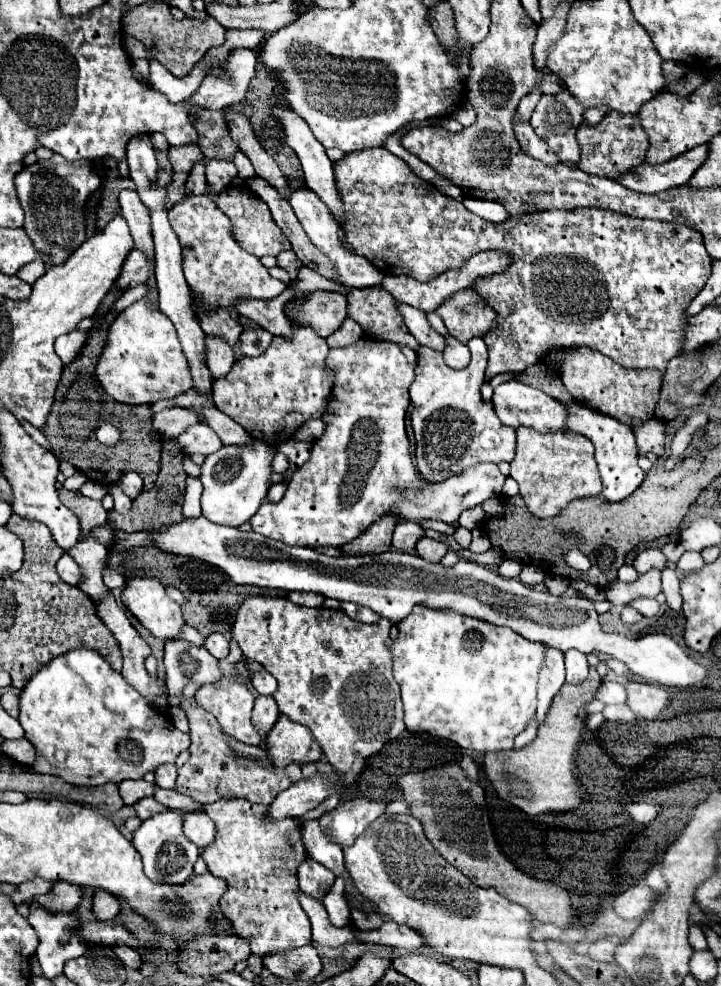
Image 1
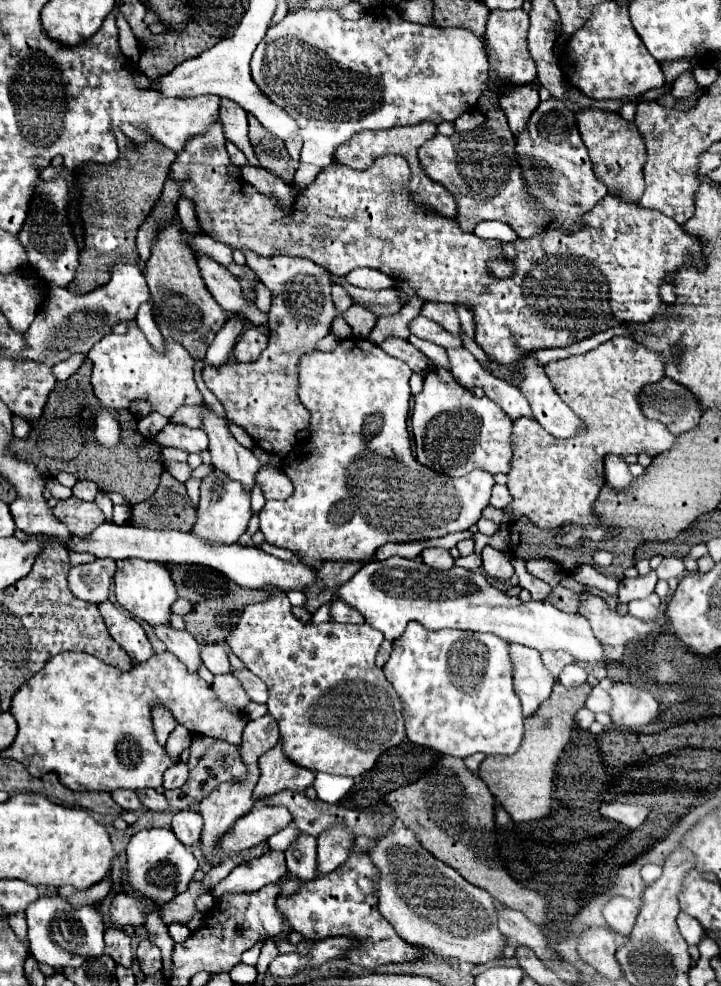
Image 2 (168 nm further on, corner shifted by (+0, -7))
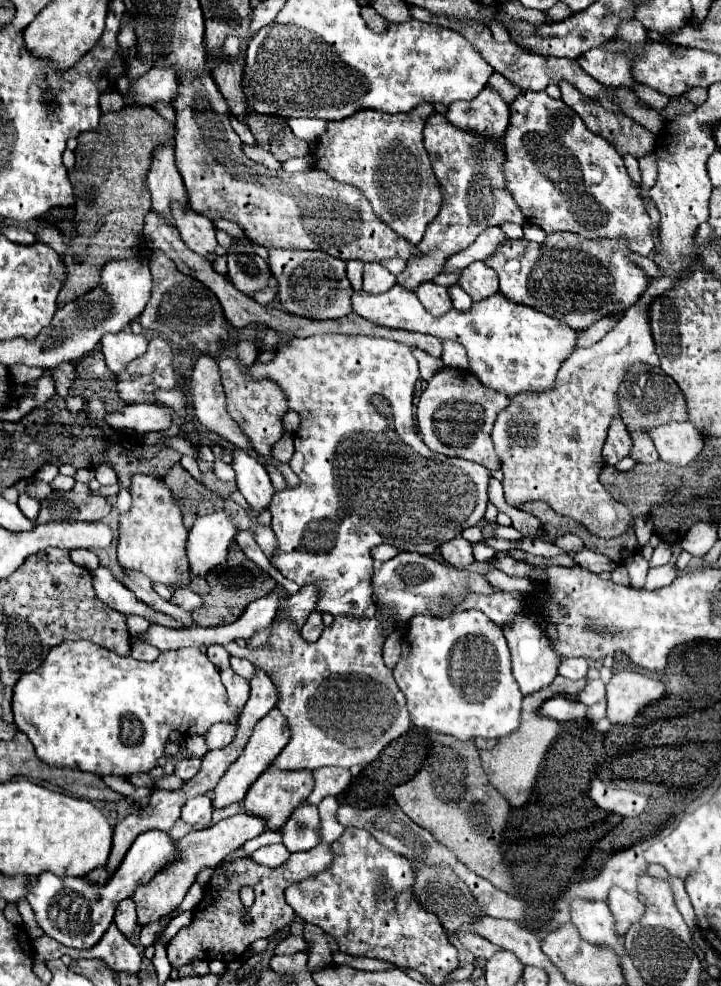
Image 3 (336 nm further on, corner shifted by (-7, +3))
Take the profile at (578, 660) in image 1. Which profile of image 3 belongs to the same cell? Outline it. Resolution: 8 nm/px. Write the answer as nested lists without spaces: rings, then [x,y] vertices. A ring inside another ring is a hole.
[[[565,658],[559,664],[559,674],[569,680],[581,680],[587,674],[587,660],[585,658]]]

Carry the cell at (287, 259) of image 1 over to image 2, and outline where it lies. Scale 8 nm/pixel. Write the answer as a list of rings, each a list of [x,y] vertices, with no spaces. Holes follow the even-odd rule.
[[[244,250],[244,256],[246,264],[272,292],[272,308],[268,312],[270,342],[256,362],[228,362],[220,368],[206,366],[204,382],[222,402],[226,418],[244,428],[256,446],[276,456],[286,456],[296,444],[296,432],[308,428],[310,412],[300,406],[296,396],[298,364],[304,354],[318,352],[316,344],[330,332],[332,318],[336,316],[330,298],[332,282],[322,266],[306,258],[262,258],[250,250]]]

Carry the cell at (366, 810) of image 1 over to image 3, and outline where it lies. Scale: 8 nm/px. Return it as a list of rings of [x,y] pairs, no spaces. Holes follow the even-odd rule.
[[[319,844],[315,850],[291,854],[291,858],[277,868],[259,866],[253,858],[235,858],[221,862],[215,868],[215,874],[205,886],[203,900],[193,910],[193,922],[179,930],[179,934],[167,944],[167,956],[171,966],[181,968],[185,964],[191,964],[191,960],[221,960],[221,962],[233,962],[241,958],[243,950],[247,950],[255,940],[259,938],[271,938],[275,932],[283,930],[287,924],[293,922],[295,912],[285,902],[285,888],[301,882],[303,878],[309,878],[313,874],[319,874],[325,870],[333,860],[333,852],[329,844]],[[243,886],[251,886],[255,890],[255,902],[253,906],[245,908],[239,900],[239,890]],[[243,912],[249,918],[249,922],[243,922]],[[211,952],[211,954],[209,954]]]

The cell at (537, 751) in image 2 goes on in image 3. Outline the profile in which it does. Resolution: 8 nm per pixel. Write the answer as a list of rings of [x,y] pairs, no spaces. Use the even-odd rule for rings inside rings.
[[[557,676],[555,682],[551,682],[551,686],[535,692],[535,694],[529,694],[523,698],[523,710],[521,710],[521,724],[515,732],[511,732],[509,736],[501,738],[497,742],[495,748],[491,750],[481,750],[481,764],[483,764],[483,770],[485,774],[489,776],[489,782],[491,786],[495,786],[503,796],[505,800],[511,804],[511,806],[521,806],[527,802],[529,794],[531,794],[531,786],[533,786],[533,780],[541,768],[541,762],[543,762],[543,756],[545,752],[549,750],[549,746],[553,744],[553,740],[557,738],[557,734],[561,732],[561,726],[557,720],[551,720],[551,718],[545,718],[545,716],[539,716],[539,708],[541,704],[547,700],[547,698],[553,698],[555,694],[561,694],[561,696],[569,696],[569,698],[577,698],[579,690],[583,690],[587,680],[567,680],[563,676]]]

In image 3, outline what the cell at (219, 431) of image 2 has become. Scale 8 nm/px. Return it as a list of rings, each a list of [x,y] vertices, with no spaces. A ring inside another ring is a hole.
[[[233,450],[233,470],[237,472],[237,486],[245,496],[253,516],[259,516],[269,508],[271,498],[277,492],[265,466],[259,460],[251,458],[247,452]]]

